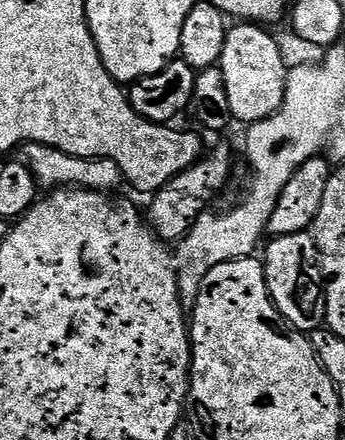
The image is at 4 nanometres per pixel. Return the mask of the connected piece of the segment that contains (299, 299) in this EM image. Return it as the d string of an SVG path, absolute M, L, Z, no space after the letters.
M308 231L293 235L277 235L268 248L263 248L262 262L266 285L274 305L284 314L286 322L291 323L297 331L311 333L325 326L324 314L324 272L320 269L320 254L316 241Z

